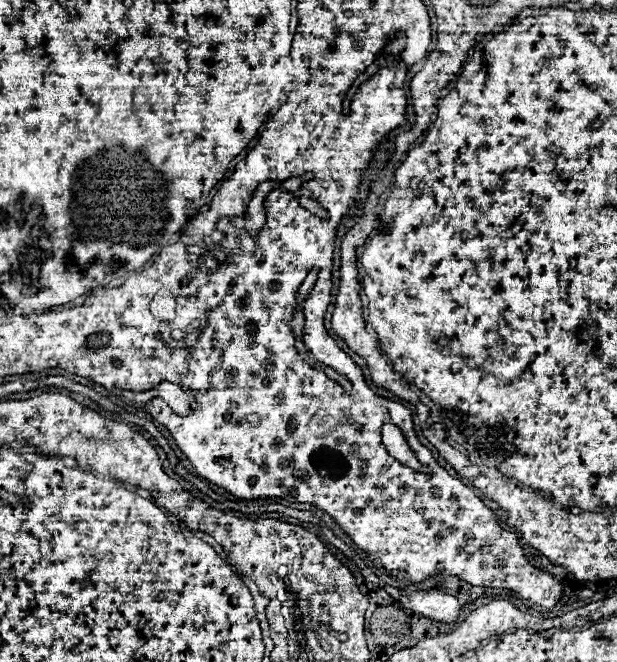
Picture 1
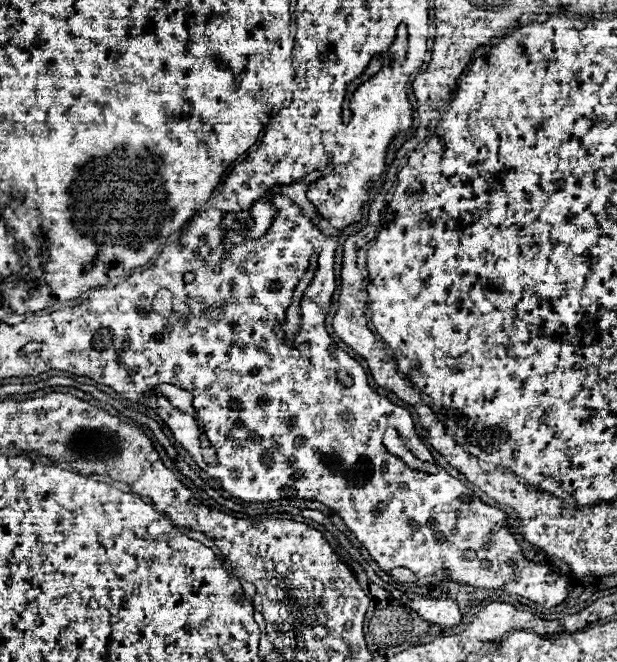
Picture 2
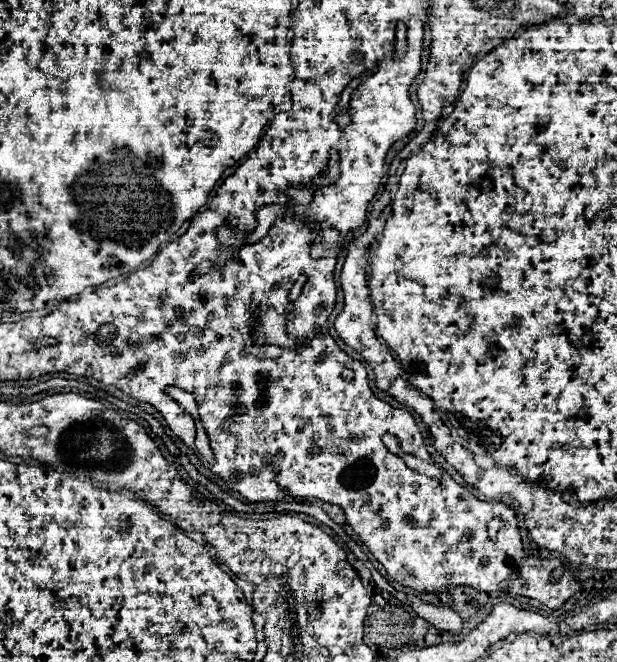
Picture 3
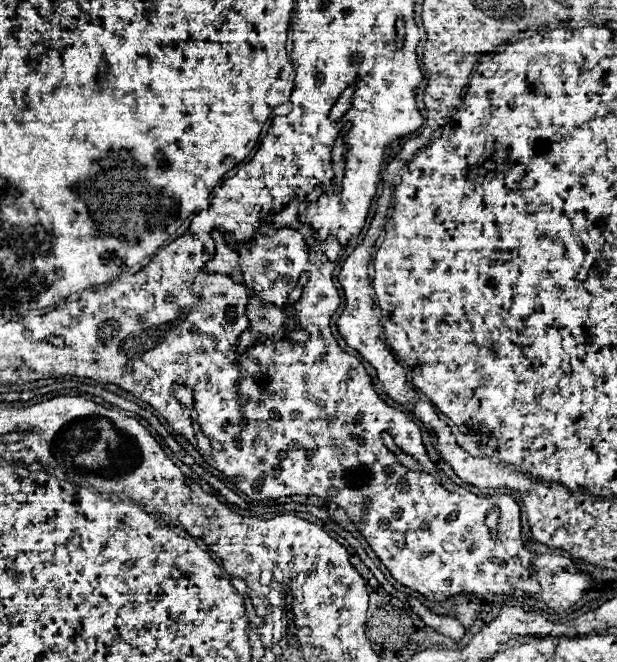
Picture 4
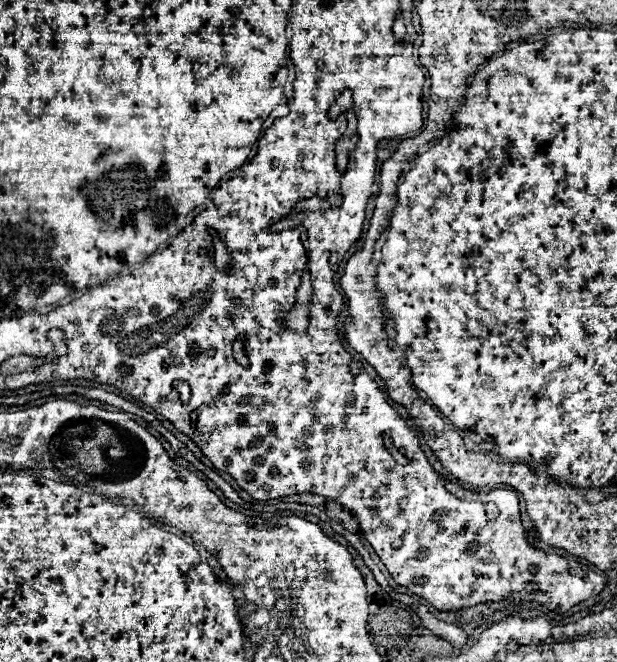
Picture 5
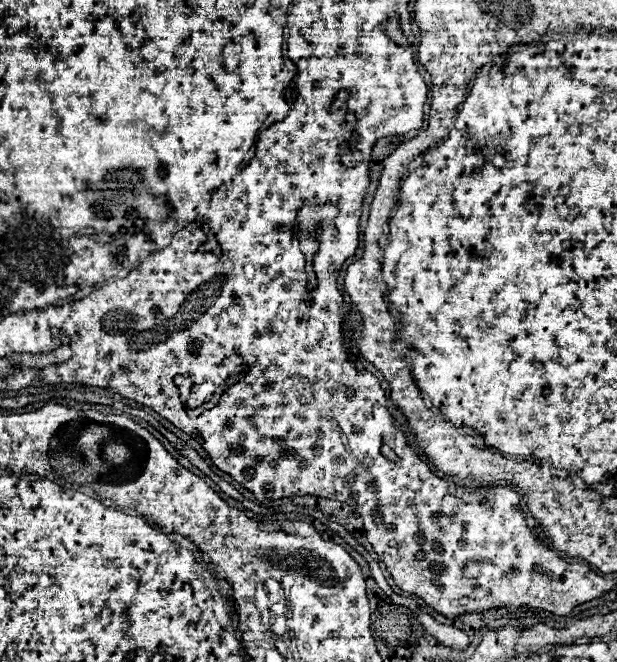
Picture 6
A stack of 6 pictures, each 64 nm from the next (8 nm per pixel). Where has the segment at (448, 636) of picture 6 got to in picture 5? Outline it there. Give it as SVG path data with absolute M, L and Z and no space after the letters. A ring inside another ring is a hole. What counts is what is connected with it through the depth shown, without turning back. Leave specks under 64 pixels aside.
M417 605L412 609L417 610L416 613L420 616L420 620L424 622L424 626L426 626L428 630L432 630L432 634L448 640L448 642L454 644L454 646L464 646L464 644L466 644L466 634L464 634L464 630L458 628L456 624L442 622L442 620L438 620L438 618L434 618L434 616L426 610L426 606L424 605Z

